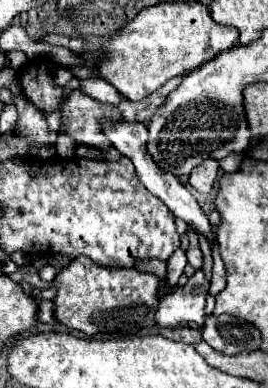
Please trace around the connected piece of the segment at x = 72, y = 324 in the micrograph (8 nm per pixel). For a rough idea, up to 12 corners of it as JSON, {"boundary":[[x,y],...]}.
{"boundary":[[87,257],[59,271],[55,317],[85,335],[143,335],[159,279]]}

